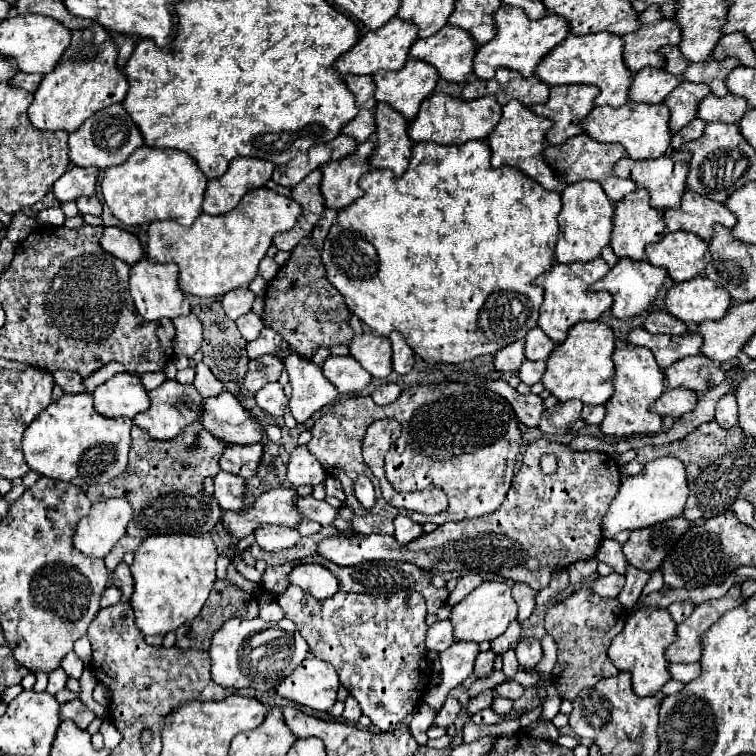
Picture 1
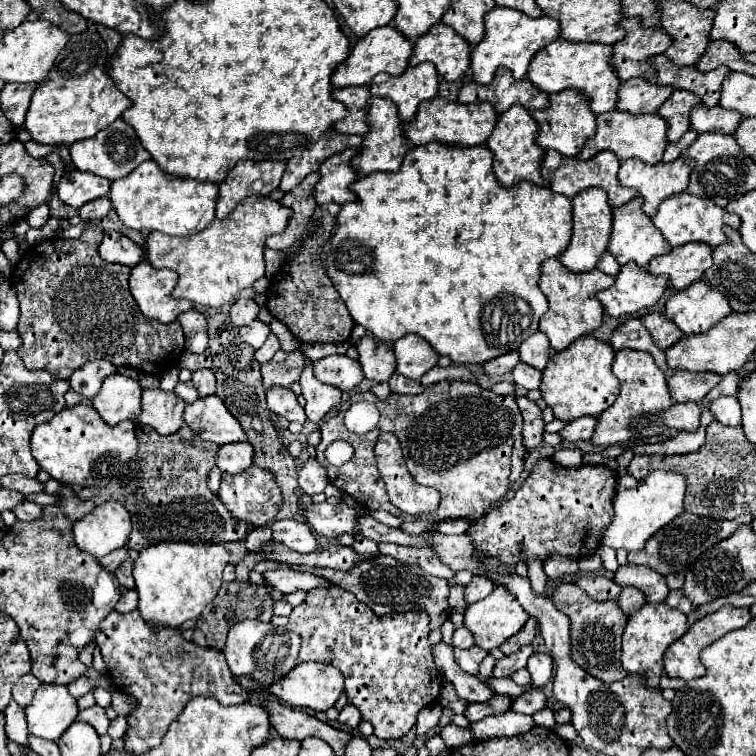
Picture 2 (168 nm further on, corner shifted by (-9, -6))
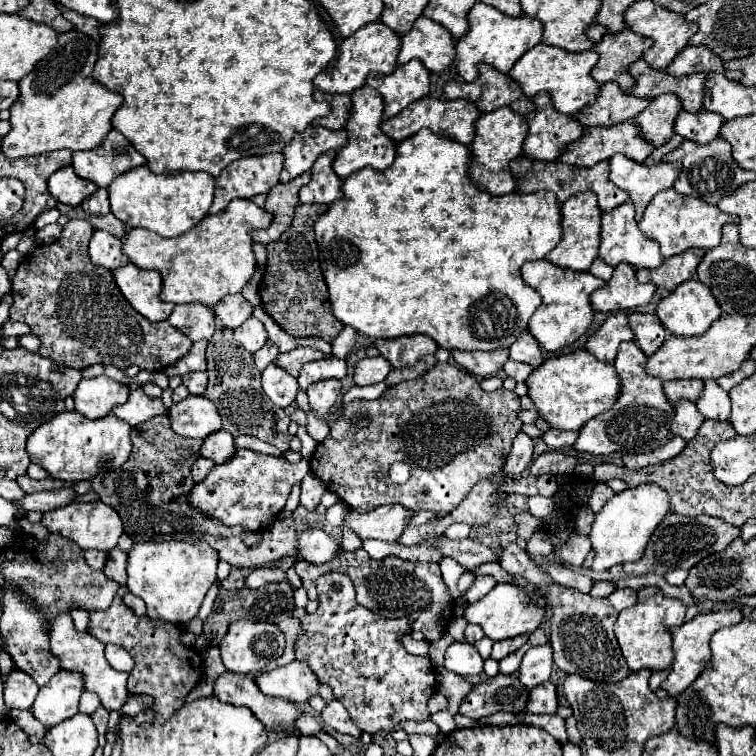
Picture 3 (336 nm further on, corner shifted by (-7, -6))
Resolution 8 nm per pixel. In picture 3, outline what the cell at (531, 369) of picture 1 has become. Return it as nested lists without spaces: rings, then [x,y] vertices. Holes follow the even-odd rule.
[[[507,360],[505,362],[505,366],[503,366],[503,370],[507,372],[507,376],[509,378],[513,378],[513,380],[517,380],[517,382],[525,382],[527,378],[529,378],[529,374],[531,374],[531,366],[529,364],[523,364],[523,362],[515,362],[515,360]]]

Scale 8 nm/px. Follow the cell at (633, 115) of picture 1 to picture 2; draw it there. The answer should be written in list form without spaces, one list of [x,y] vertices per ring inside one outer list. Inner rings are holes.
[[[605,112],[597,116],[597,134],[593,138],[587,140],[587,144],[583,146],[581,154],[577,158],[581,160],[589,160],[595,154],[609,150],[613,154],[617,154],[619,160],[627,160],[627,158],[639,158],[645,164],[657,164],[661,162],[661,156],[665,152],[667,146],[667,124],[659,114],[645,114],[645,116],[631,116],[627,112]]]

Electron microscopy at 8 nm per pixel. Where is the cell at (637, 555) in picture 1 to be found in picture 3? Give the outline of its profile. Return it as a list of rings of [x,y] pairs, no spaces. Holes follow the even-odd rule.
[[[671,512],[661,520],[661,526],[657,526],[653,536],[649,538],[649,544],[647,544],[643,558],[637,562],[623,564],[623,570],[625,570],[625,574],[631,574],[631,576],[641,576],[641,574],[649,574],[649,572],[663,576],[669,570],[677,570],[677,568],[689,570],[691,566],[695,566],[705,556],[725,550],[739,534],[741,534],[739,528],[729,526],[721,518],[713,518],[713,516],[687,518],[687,516]]]

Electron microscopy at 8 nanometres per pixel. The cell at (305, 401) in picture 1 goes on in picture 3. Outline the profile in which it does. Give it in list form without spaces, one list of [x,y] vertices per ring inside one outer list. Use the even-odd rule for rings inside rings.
[[[321,380],[317,384],[311,384],[307,388],[307,396],[309,396],[309,406],[311,410],[323,418],[329,414],[329,410],[333,408],[333,404],[337,402],[341,394],[341,382],[339,380]]]

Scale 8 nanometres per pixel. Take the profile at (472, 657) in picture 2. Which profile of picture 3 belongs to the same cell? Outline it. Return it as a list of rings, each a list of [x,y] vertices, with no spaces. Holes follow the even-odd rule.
[[[455,642],[445,652],[445,668],[461,676],[477,676],[483,670],[483,658],[473,644]]]

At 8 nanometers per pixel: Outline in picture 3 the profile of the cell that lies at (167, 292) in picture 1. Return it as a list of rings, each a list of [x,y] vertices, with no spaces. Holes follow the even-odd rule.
[[[127,264],[113,270],[113,278],[127,302],[149,322],[163,322],[173,312],[175,306],[159,298],[161,274],[157,270],[141,270],[139,266]]]

